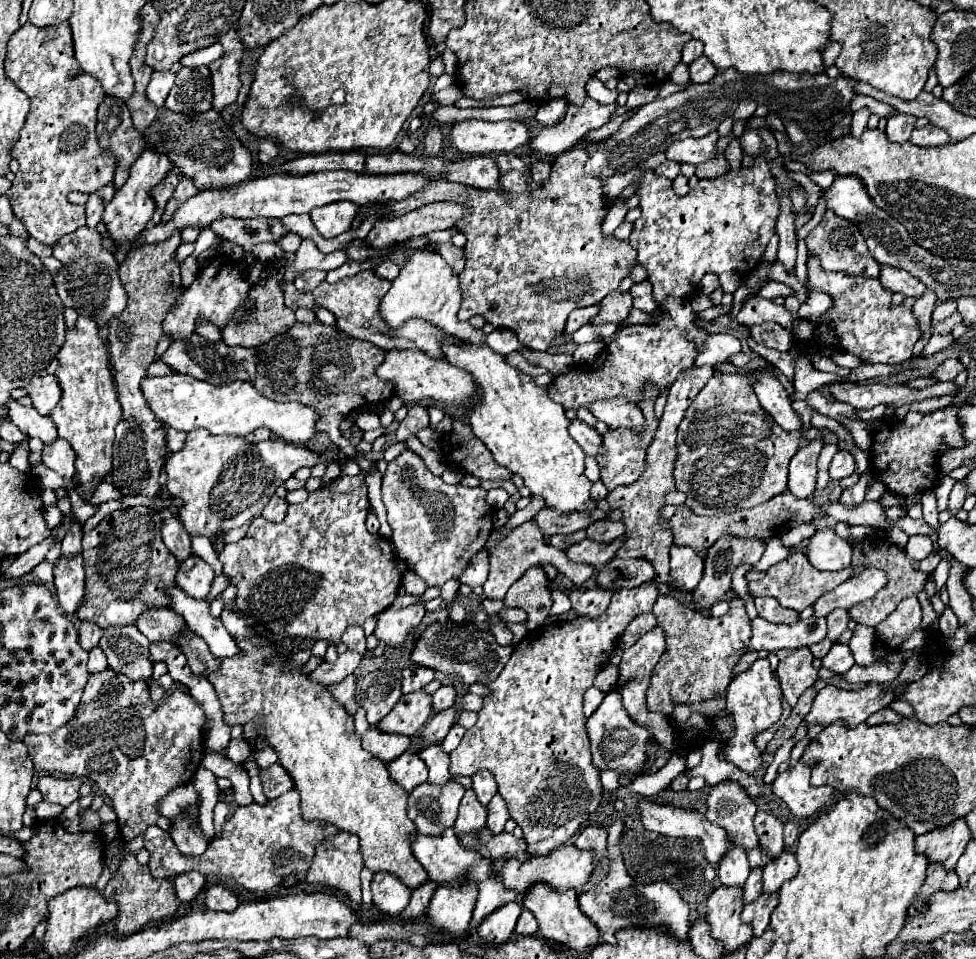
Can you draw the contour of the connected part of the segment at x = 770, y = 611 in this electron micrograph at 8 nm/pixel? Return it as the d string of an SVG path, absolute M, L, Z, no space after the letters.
M756 598L756 610L758 616L762 616L768 622L798 622L798 612L782 608L774 598Z

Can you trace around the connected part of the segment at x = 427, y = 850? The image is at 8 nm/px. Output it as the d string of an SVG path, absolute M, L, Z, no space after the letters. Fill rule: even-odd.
M452 828L444 830L438 836L424 836L424 834L416 832L410 842L412 842L412 854L424 866L424 870L428 872L428 878L434 880L436 884L460 884L464 878L484 882L492 872L492 860L480 858L480 854L476 854L476 850L464 848Z

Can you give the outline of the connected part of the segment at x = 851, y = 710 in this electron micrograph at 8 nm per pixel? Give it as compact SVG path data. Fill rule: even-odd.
M868 684L862 690L840 690L836 686L826 686L818 692L810 714L804 722L830 726L836 720L844 720L848 726L866 722L866 718L894 700L894 692L886 690L880 684Z

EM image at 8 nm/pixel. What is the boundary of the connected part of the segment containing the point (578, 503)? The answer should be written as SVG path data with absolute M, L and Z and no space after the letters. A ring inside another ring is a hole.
M454 338L454 342L442 342L442 352L448 362L454 366L460 366L468 370L474 376L474 384L478 388L478 402L468 410L470 426L474 430L474 436L484 442L484 446L492 452L496 462L502 462L510 472L524 478L524 486L530 488L532 496L542 496L552 510L560 512L590 512L596 508L596 502L590 500L590 488L592 482L584 476L584 450L572 442L572 436L568 434L568 418L564 416L564 408L556 404L544 386L536 386L534 378L530 374L524 374L522 370L510 366L506 362L506 356L494 352L486 342L482 344L470 344L464 340Z

